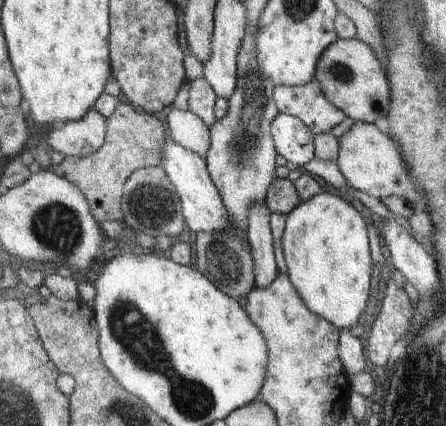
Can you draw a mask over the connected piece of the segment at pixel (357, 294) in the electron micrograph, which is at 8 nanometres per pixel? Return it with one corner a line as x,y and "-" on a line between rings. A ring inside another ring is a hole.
322,192
310,200
301,202
292,212
287,214
281,239
288,267
287,275
304,301
306,308
316,316
327,320
339,332
341,330
348,331
360,322
360,318
366,312
370,297
373,263
370,258
366,222
358,210
342,197

